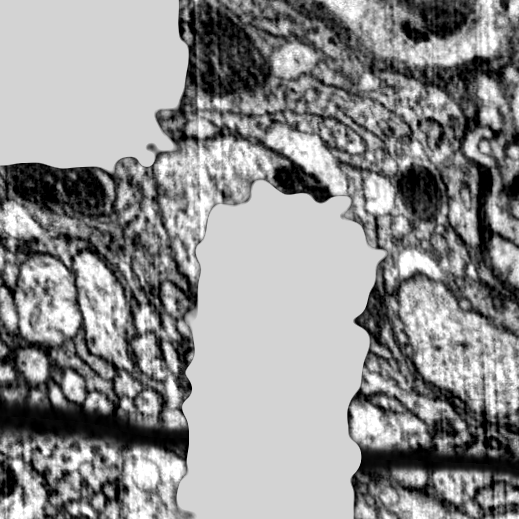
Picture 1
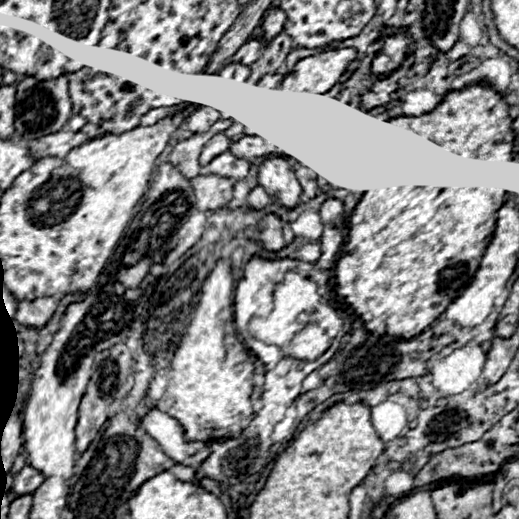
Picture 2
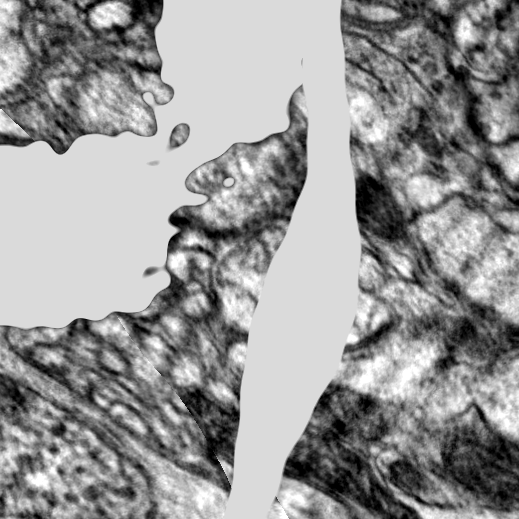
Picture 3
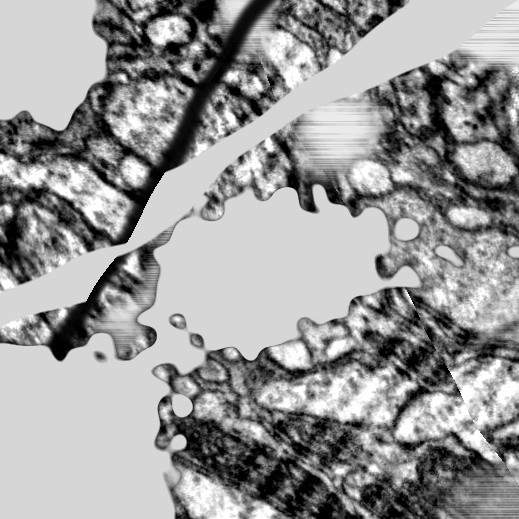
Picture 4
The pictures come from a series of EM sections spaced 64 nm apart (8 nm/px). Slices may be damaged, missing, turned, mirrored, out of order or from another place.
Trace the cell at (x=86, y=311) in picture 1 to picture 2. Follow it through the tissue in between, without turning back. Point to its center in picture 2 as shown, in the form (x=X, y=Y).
(x=315, y=75)

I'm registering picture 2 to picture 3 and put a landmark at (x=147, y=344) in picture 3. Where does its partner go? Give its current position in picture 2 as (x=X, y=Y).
(x=237, y=165)

